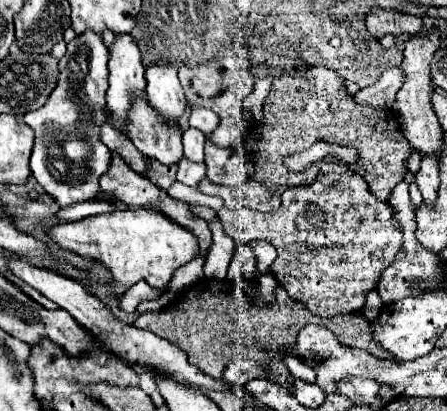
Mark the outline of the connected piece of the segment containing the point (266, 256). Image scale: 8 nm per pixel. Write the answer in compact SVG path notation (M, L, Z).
M251 241L249 247L253 249L255 259L257 259L257 275L255 275L255 279L259 279L261 273L267 273L267 271L269 271L271 263L273 263L275 257L277 257L277 251L275 251L273 245L269 245L267 241Z

